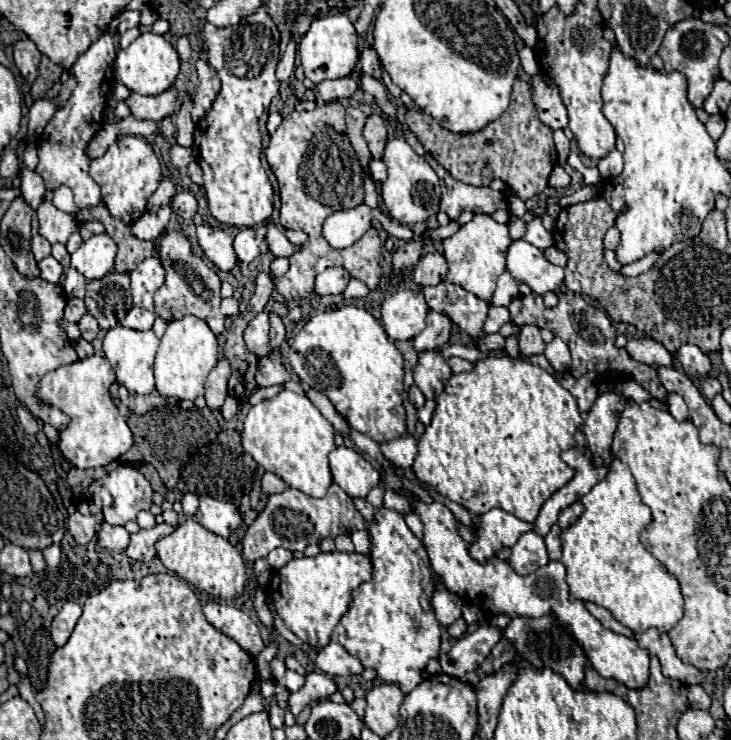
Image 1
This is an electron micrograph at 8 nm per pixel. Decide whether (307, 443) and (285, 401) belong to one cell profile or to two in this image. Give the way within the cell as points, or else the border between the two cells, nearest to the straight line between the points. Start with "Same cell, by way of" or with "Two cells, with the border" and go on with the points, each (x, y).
Same cell, by way of (300, 422)

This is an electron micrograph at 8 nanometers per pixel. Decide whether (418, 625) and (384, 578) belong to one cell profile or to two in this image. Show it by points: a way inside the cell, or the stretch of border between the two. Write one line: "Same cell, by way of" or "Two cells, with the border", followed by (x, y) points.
Same cell, by way of (410, 599)

